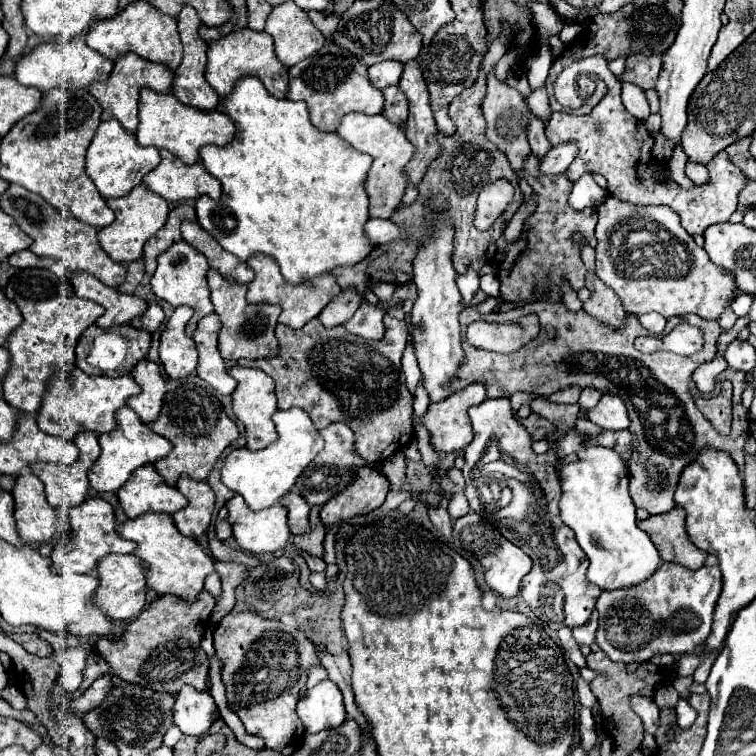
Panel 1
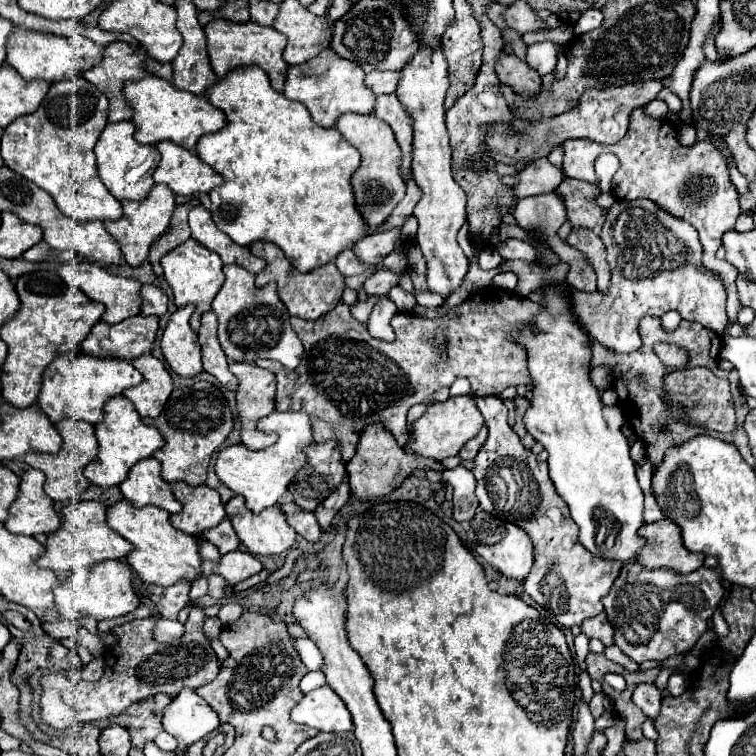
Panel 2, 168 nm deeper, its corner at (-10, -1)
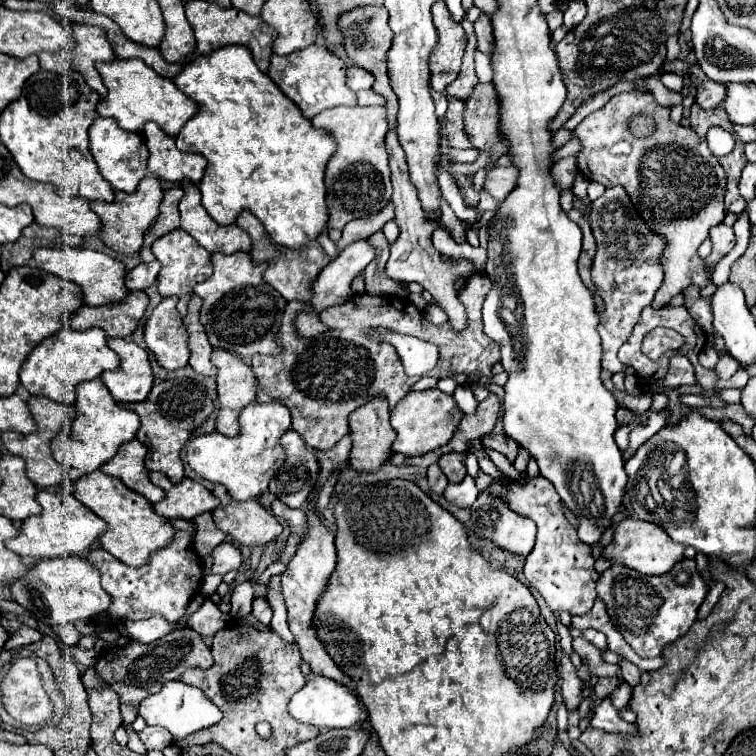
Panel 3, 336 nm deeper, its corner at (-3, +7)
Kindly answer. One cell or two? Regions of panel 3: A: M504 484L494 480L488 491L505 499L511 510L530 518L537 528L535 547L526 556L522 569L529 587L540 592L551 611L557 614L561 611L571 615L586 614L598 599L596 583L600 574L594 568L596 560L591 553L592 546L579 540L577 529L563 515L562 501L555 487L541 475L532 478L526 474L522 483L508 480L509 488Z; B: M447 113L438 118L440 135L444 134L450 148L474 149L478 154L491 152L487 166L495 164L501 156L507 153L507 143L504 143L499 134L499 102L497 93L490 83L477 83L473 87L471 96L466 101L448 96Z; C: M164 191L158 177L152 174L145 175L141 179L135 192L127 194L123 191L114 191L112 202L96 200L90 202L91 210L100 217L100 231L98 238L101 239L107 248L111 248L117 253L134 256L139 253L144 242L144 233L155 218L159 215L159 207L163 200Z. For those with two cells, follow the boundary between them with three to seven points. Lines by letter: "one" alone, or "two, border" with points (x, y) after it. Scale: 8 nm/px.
A: one
B: two, border (464, 101), (462, 112), (463, 131), (473, 148)
C: one

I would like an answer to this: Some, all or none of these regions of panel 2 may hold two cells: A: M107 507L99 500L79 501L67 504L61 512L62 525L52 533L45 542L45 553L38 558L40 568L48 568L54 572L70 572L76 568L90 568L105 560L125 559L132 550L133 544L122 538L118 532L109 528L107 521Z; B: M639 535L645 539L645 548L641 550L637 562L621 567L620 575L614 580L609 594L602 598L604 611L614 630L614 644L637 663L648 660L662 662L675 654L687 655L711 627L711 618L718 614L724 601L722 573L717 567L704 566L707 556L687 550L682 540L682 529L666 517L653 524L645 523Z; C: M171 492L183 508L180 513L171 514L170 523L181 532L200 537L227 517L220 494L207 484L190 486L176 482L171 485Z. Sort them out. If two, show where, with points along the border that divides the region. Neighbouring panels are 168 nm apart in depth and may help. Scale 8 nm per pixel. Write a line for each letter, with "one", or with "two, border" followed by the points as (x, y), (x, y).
A: one
B: two, border (637, 562), (648, 568), (670, 567), (682, 573), (687, 573), (703, 565)
C: one

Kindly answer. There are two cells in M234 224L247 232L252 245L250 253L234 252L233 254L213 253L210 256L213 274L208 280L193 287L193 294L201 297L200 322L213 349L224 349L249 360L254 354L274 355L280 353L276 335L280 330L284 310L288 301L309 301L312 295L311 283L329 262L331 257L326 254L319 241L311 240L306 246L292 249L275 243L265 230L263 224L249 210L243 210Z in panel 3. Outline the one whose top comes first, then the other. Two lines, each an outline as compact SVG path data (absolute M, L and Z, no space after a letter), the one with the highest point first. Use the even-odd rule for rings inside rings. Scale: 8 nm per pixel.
M243 210L237 216L234 224L237 224L239 228L247 232L247 235L251 238L251 259L254 263L265 262L268 264L268 268L263 273L263 280L266 284L272 286L276 292L279 292L281 296L285 297L286 301L304 302L309 301L312 295L311 283L317 275L329 262L331 257L326 254L319 241L311 240L307 242L306 246L298 249L292 249L280 244L275 243L273 239L265 230L263 224L252 214L249 210Z
M213 253L210 256L213 274L193 287L193 294L201 297L200 322L213 349L224 349L249 360L254 354L280 353L276 335L280 330L288 301L265 283L263 273L268 264L254 263L250 253Z

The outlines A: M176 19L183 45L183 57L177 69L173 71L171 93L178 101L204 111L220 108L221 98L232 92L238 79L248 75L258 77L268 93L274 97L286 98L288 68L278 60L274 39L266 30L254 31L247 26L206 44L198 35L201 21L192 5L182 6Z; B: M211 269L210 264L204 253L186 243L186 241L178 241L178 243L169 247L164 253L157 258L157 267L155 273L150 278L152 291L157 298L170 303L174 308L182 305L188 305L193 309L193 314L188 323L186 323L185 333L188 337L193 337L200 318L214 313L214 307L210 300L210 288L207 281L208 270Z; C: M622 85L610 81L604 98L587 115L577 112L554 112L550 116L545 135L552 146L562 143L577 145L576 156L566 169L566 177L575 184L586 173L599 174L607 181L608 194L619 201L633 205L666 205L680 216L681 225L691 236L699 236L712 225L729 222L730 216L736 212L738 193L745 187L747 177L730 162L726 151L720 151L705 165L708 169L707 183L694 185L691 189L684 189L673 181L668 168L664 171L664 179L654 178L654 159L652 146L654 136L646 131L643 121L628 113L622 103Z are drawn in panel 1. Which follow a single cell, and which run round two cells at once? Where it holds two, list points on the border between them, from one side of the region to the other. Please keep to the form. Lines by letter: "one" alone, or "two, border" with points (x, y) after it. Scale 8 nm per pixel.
A: two, border (207, 44), (204, 77), (221, 97)
B: one
C: one

